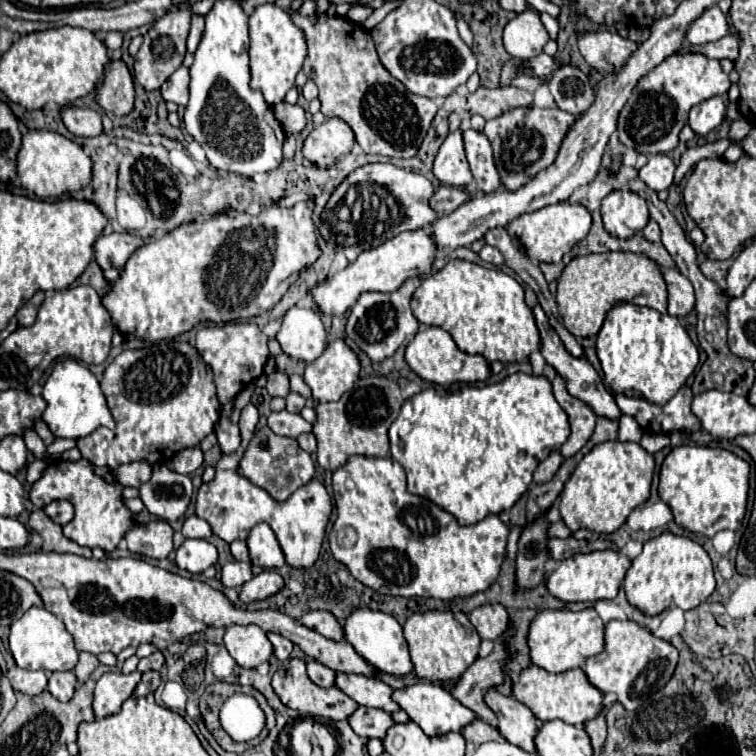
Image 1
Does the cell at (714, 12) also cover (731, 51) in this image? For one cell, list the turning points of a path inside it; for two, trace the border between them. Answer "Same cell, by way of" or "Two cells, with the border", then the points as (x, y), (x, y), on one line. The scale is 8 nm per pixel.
Two cells, with the border (687, 44), (691, 44), (692, 46), (706, 46), (707, 43), (718, 41), (719, 39), (725, 37), (725, 35), (730, 34)

